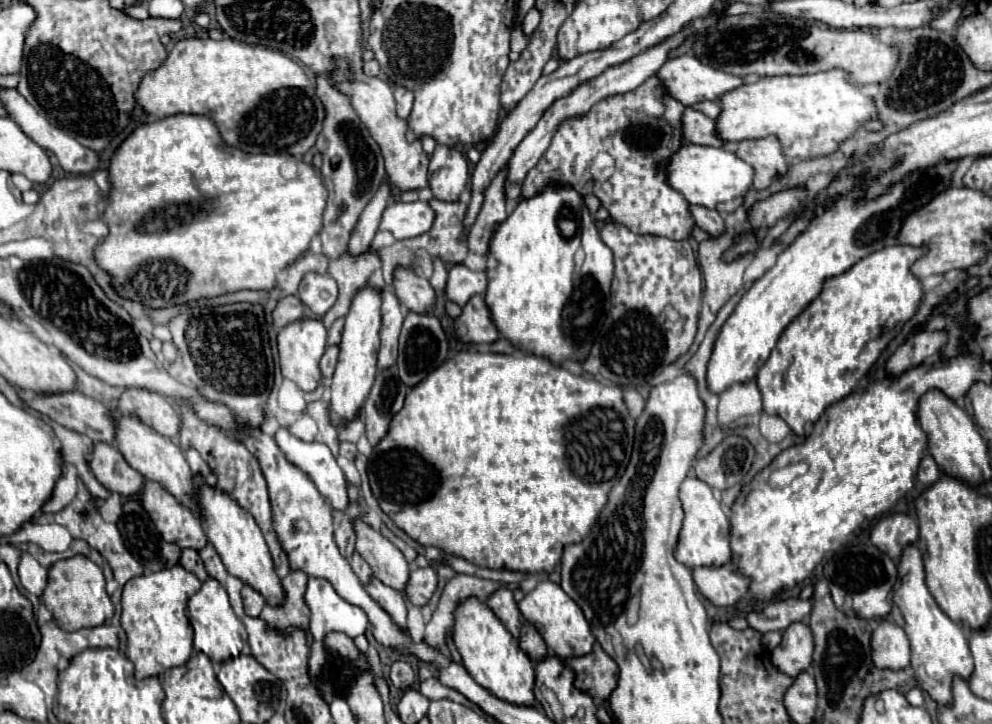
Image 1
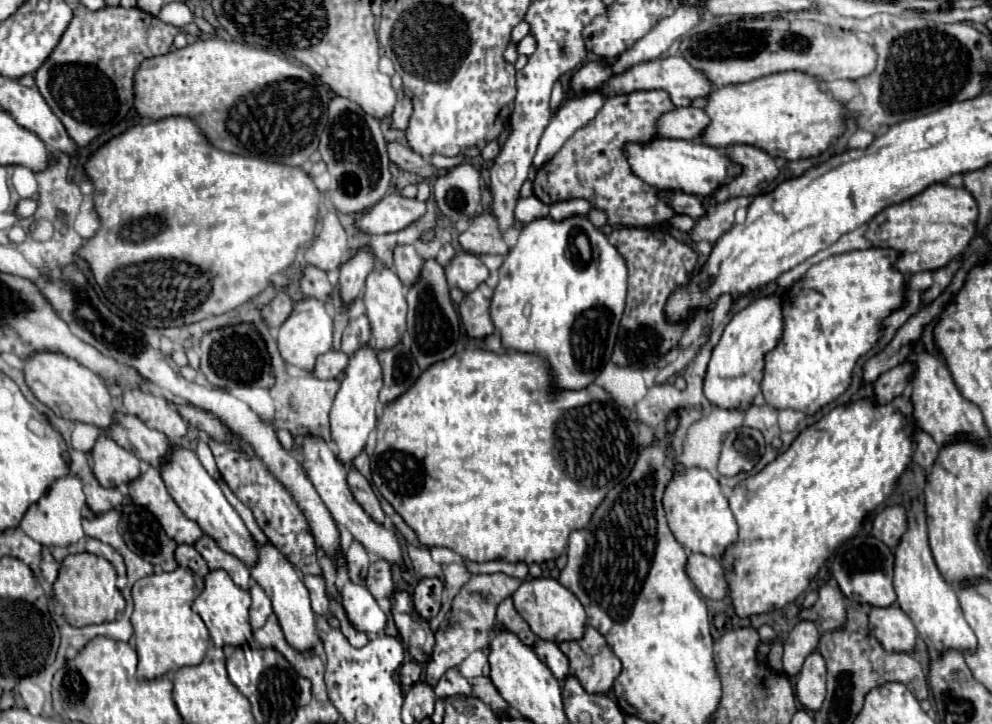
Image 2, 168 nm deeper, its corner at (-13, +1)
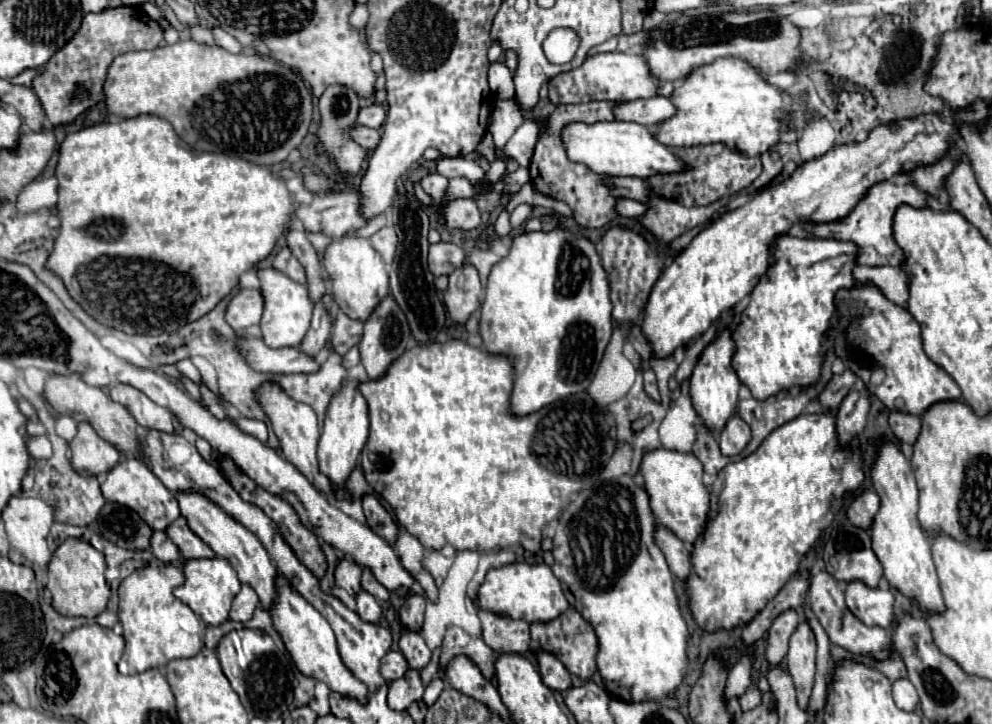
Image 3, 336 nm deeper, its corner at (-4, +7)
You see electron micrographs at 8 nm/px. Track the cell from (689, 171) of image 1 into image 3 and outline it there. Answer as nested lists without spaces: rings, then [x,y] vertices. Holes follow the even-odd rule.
[[[571,122],[563,128],[563,148],[571,162],[583,162],[595,174],[601,176],[637,176],[649,178],[653,174],[681,172],[683,166],[671,148],[655,140],[655,134],[635,122]]]

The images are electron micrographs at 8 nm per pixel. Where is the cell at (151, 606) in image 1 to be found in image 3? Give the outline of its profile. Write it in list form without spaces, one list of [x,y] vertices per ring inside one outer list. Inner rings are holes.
[[[167,564],[157,568],[139,568],[119,586],[119,620],[123,626],[125,652],[119,660],[121,674],[139,674],[149,668],[165,666],[175,658],[191,658],[201,648],[203,624],[193,610],[173,596],[173,590],[185,580],[181,568]]]

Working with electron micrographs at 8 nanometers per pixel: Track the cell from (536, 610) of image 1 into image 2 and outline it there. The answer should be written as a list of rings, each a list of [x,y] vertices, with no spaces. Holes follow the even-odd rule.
[[[534,578],[534,580],[526,580],[512,594],[512,600],[514,600],[514,606],[520,612],[520,616],[530,624],[532,632],[538,638],[552,640],[556,644],[584,638],[586,624],[588,624],[588,616],[584,612],[584,606],[558,580],[554,580],[554,578]]]

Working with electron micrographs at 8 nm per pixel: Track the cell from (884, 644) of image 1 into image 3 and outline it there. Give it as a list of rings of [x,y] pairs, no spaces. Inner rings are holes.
[[[853,580],[845,590],[847,608],[867,626],[891,628],[895,622],[893,594],[881,588],[869,588],[861,580]]]

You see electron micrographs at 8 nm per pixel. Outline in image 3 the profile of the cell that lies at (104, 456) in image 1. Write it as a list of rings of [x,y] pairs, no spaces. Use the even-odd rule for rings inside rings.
[[[79,422],[75,438],[69,442],[71,448],[71,466],[79,470],[79,474],[105,474],[109,472],[121,458],[119,450],[101,440],[89,422]]]

